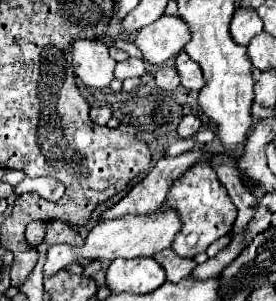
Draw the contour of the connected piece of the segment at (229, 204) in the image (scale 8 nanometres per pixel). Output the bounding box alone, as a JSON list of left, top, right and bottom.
[165,163,237,257]

